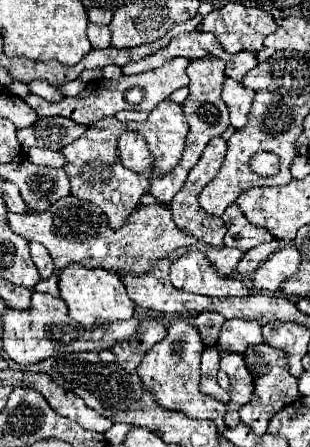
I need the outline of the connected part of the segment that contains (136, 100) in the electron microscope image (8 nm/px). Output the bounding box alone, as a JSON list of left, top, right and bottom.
[26,58,188,126]

